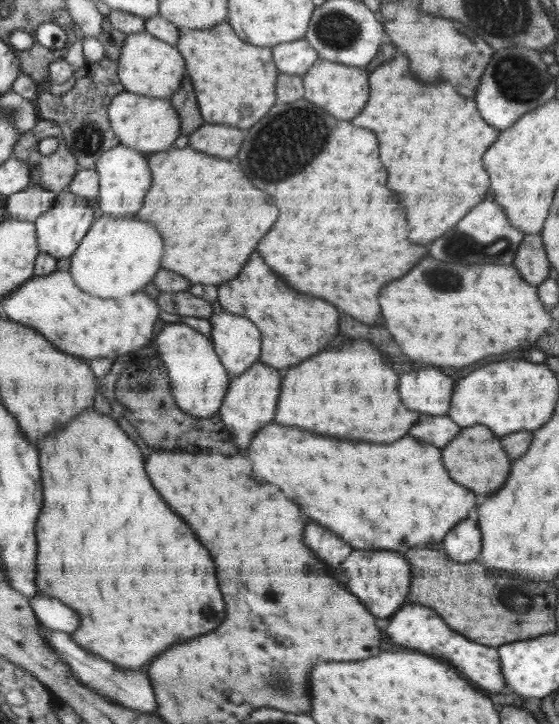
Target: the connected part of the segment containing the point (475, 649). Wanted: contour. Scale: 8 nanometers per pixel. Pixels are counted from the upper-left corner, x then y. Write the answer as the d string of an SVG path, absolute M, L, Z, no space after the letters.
M406 602L398 609L390 618L388 624L388 634L396 644L420 650L432 658L438 658L442 662L452 664L454 668L460 666L460 672L470 678L472 682L476 682L478 686L492 690L492 692L502 692L502 688L507 686L500 674L500 658L498 652L490 646L480 646L468 638L464 638L462 634L450 630L446 626L446 622L428 606L420 606L420 604Z

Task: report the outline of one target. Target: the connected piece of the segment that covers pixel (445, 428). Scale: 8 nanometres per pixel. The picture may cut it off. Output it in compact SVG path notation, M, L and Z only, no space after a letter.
M422 414L420 420L412 426L412 430L408 432L412 438L420 438L430 442L432 446L446 446L456 434L460 432L460 426L454 424L449 416L430 416L430 414Z

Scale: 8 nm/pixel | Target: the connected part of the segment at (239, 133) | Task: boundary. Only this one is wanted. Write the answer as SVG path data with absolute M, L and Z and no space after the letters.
M204 123L189 136L188 146L213 157L232 158L248 132L232 125Z

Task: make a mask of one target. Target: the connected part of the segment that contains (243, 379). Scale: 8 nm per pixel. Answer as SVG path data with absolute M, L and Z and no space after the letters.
M258 360L243 374L229 382L227 393L224 395L218 413L224 426L230 431L232 441L234 444L238 444L238 448L246 448L250 445L254 435L260 432L260 429L264 429L264 425L268 425L274 420L282 377L281 370L266 366L266 363Z

